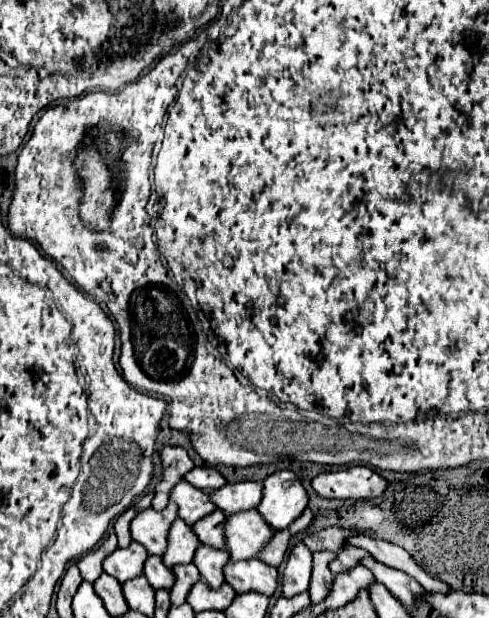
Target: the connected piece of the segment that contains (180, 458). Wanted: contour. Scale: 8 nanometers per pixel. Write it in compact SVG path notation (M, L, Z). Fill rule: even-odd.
M163 447L159 453L161 459L161 479L155 485L155 497L151 501L153 509L163 509L163 505L169 503L167 491L171 491L171 485L183 481L183 473L187 469L193 469L193 461L181 447Z

